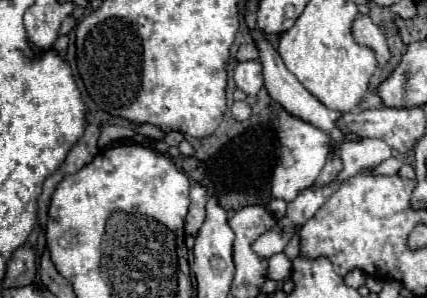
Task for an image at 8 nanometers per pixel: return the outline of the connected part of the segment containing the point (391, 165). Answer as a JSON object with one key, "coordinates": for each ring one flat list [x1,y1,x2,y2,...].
{"coordinates":[[388,158,376,170,378,170,378,174,396,174,400,168,402,168,402,162,398,158]]}

